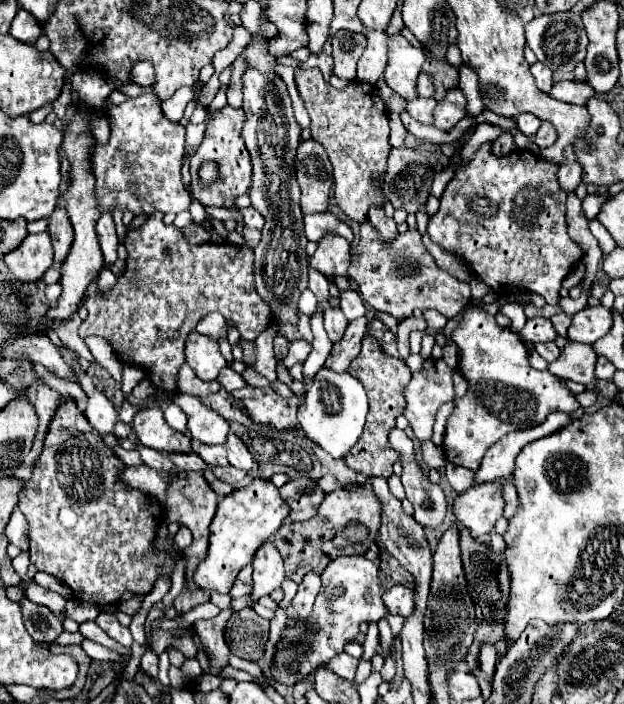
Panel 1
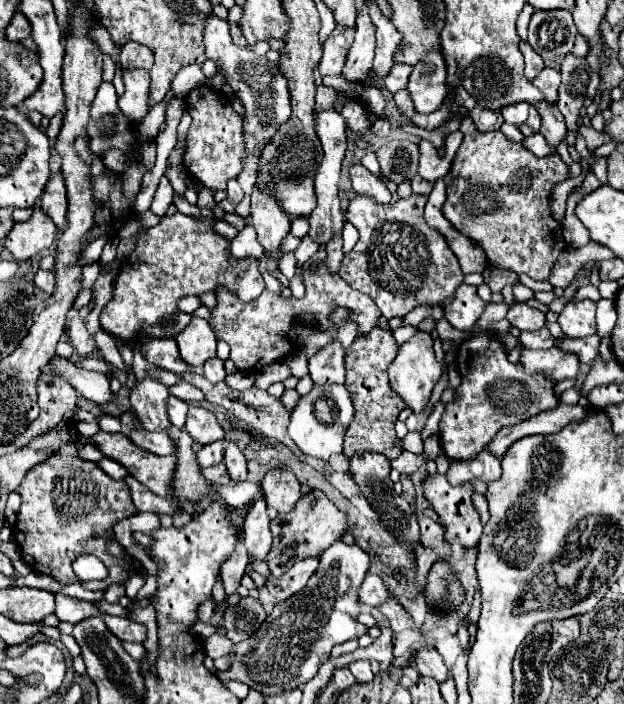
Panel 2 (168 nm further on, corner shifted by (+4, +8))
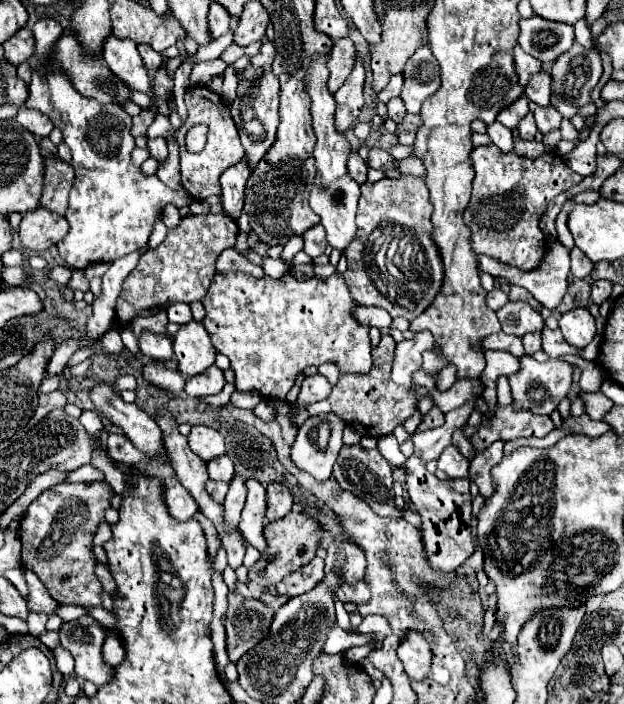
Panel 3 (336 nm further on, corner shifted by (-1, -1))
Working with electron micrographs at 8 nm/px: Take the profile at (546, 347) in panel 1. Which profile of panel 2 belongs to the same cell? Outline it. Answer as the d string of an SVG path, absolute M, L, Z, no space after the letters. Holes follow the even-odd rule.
M542 327L542 331L532 331L532 333L524 331L520 335L520 341L528 349L550 349L554 345L554 339L546 327Z

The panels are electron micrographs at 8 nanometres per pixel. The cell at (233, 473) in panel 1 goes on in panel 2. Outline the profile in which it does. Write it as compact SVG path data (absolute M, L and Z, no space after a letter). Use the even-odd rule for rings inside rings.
M220 463L216 467L210 467L210 469L202 469L202 475L204 475L204 479L208 479L216 487L222 487L222 485L228 485L230 483L230 477L226 473L224 463Z

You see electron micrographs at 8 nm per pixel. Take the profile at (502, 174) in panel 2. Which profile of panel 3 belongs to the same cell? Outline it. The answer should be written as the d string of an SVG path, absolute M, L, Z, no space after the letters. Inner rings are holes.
M495 144L473 148L471 164L475 168L473 196L463 216L465 224L471 228L473 252L487 254L523 272L535 270L547 250L547 238L539 228L539 220L545 214L547 204L583 178L555 152L539 158L525 158L513 150L505 154Z

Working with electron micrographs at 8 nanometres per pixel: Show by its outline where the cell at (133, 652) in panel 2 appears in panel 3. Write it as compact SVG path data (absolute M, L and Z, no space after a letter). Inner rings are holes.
M107 636L105 646L103 646L103 656L105 662L111 666L119 666L121 660L125 660L125 646L117 636Z

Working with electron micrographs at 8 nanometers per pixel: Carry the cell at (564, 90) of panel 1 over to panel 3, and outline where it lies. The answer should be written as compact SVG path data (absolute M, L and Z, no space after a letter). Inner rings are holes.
M539 72L537 76L533 76L533 80L529 80L529 86L525 86L525 96L539 106L549 106L551 76L547 72Z

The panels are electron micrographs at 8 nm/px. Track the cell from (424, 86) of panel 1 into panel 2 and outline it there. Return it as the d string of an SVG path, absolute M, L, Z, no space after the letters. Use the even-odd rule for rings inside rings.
M394 65L392 71L388 73L388 77L384 77L384 87L386 87L390 93L396 93L396 91L400 91L400 89L406 89L410 71L412 71L410 65Z

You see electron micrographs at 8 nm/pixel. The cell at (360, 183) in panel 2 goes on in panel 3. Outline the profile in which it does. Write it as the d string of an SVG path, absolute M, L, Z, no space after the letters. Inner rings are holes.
M357 152L349 154L349 176L357 182L357 184L365 184L367 182L367 164L363 162L363 158Z

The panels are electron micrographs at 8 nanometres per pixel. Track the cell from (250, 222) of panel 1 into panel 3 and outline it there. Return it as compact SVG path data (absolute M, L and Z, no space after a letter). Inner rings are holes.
M245 162L241 164L235 164L233 168L225 170L221 174L221 188L223 188L223 210L227 216L231 216L233 220L239 218L241 210L243 210L243 192L245 192L245 184L247 184L247 178L249 178L251 170L247 168Z

